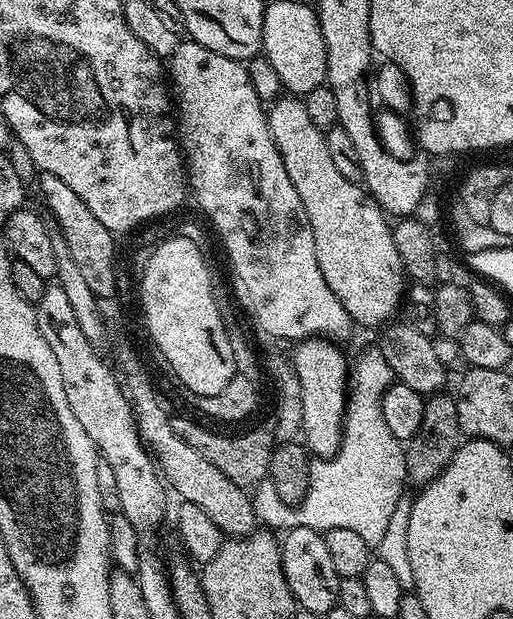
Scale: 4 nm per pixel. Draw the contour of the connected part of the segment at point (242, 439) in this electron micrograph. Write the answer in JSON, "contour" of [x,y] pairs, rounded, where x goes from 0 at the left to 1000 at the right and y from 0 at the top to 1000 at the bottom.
{"contour":[[[534,667],[522,669],[507,687],[487,696],[456,704],[417,700],[363,674],[349,674],[349,670],[335,672],[333,693],[374,724],[390,729],[458,782],[478,790],[493,788],[520,772],[532,725],[542,719],[538,712],[540,674]]]}

